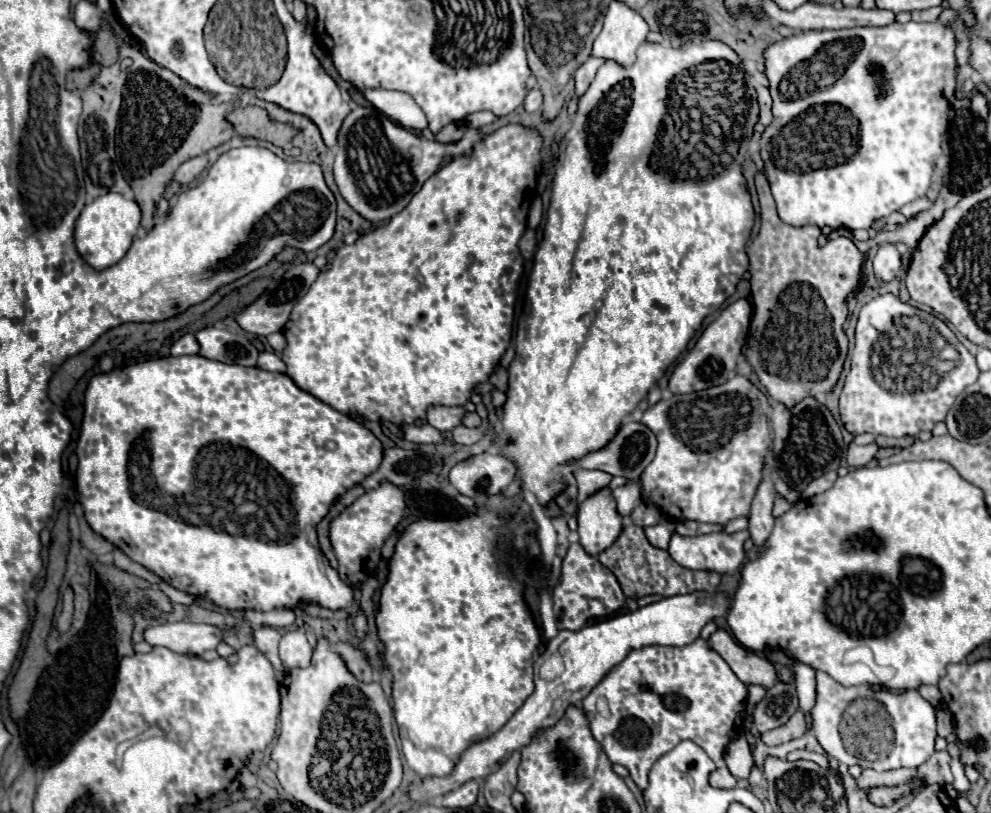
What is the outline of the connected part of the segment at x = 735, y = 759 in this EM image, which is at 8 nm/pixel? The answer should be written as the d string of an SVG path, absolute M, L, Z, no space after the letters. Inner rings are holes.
M744 735L734 739L726 751L726 765L734 777L746 779L754 767L754 757Z

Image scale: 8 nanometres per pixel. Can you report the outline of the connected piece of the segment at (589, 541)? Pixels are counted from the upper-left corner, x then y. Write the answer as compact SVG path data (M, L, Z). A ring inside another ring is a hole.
M606 487L580 503L578 535L582 547L590 555L608 549L622 531L622 515L616 509L612 491Z

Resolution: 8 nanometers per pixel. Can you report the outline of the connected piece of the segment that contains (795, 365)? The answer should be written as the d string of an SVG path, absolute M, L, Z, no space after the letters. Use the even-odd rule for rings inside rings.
M762 173L756 175L756 191L762 207L762 227L758 237L748 245L746 253L750 257L750 285L752 285L752 305L754 315L750 323L746 359L756 371L760 383L766 387L772 399L780 401L788 409L800 403L804 397L816 397L818 393L830 393L838 383L842 365L848 353L848 337L842 329L848 317L846 297L860 289L860 275L864 255L856 249L854 241L848 237L836 237L824 247L818 245L818 235L822 233L816 225L792 227L784 223L776 213L776 203L770 193L768 181Z

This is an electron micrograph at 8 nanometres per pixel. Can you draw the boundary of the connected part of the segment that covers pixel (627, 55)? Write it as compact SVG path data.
M612 1L604 17L604 27L594 41L592 55L616 59L616 63L630 67L636 61L636 49L646 41L648 31L648 23L638 11L624 1Z

